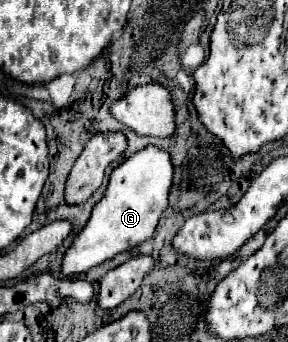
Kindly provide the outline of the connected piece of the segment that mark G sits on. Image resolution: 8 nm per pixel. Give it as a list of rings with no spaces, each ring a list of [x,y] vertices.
[[[146,146],[132,154],[110,172],[110,182],[104,196],[96,202],[90,220],[72,240],[70,248],[62,258],[62,274],[84,274],[90,268],[126,252],[140,242],[154,236],[156,224],[164,208],[168,206],[168,194],[172,186],[172,162],[166,150]]]

